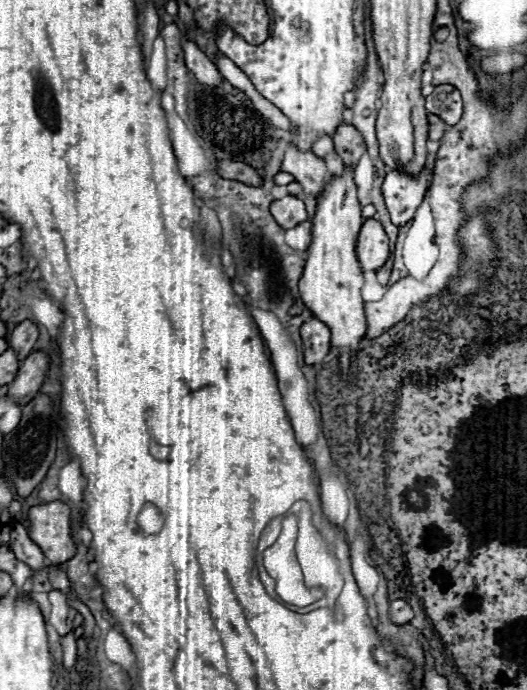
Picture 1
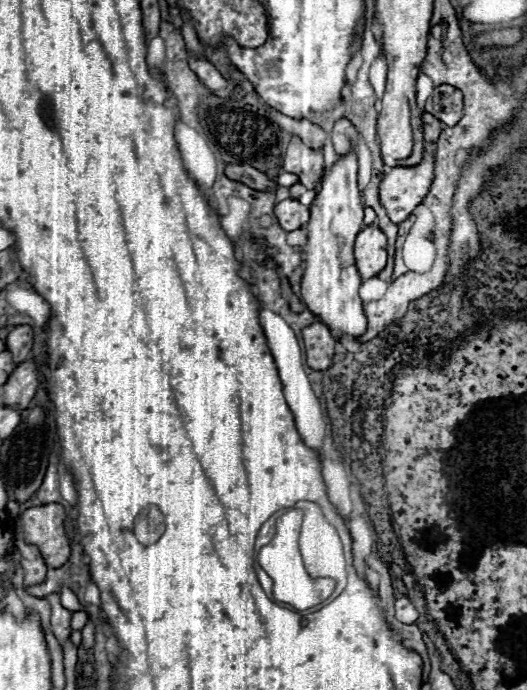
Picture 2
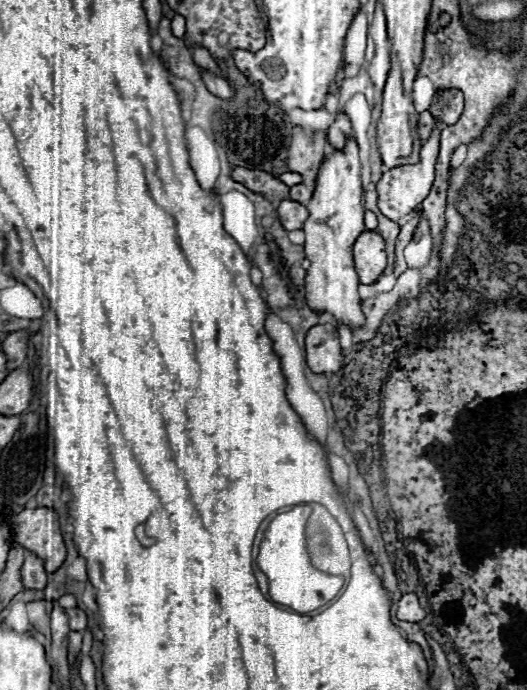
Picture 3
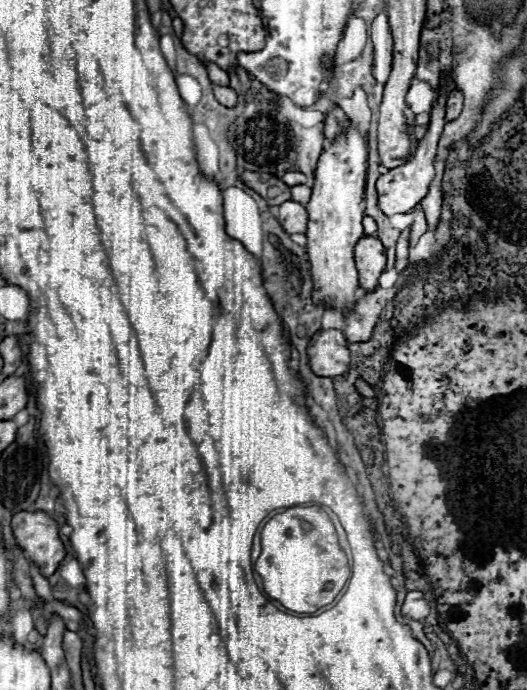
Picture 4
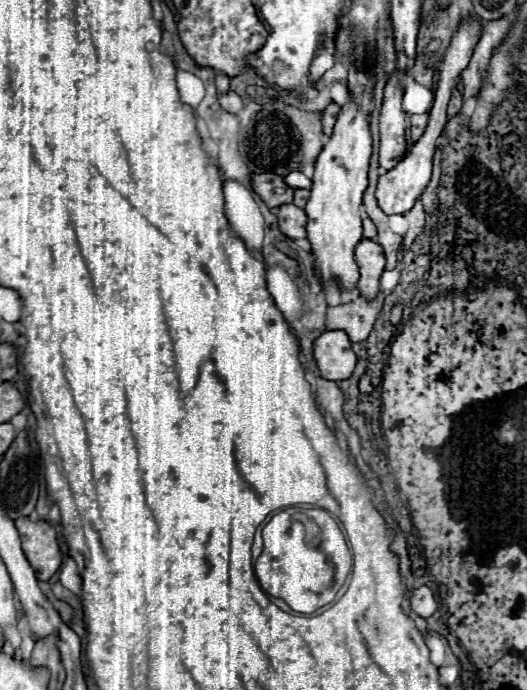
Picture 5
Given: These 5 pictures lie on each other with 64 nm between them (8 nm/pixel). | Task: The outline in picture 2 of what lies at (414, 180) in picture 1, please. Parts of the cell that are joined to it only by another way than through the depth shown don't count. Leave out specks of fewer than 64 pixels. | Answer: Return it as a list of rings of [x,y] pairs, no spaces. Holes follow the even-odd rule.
[[[424,152],[424,160],[418,166],[396,166],[390,172],[386,172],[380,182],[380,202],[390,220],[396,224],[404,222],[412,214],[412,210],[418,204],[422,204],[430,190],[432,180],[434,180],[434,154],[430,152]]]

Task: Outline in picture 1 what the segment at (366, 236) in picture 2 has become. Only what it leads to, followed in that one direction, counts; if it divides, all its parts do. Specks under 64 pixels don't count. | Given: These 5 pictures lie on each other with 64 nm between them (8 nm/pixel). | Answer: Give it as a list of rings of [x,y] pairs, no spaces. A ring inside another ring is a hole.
[[[378,220],[364,222],[360,236],[358,236],[358,244],[356,244],[356,256],[362,266],[362,272],[378,270],[388,260],[390,256],[388,236]]]

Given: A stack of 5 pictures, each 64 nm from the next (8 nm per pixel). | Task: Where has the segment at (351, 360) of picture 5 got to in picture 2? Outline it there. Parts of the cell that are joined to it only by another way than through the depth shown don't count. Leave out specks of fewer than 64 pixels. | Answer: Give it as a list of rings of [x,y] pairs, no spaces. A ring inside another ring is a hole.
[[[314,322],[306,330],[302,330],[302,336],[308,366],[312,370],[328,370],[332,366],[336,346],[336,338],[330,334],[330,328],[322,322]]]

